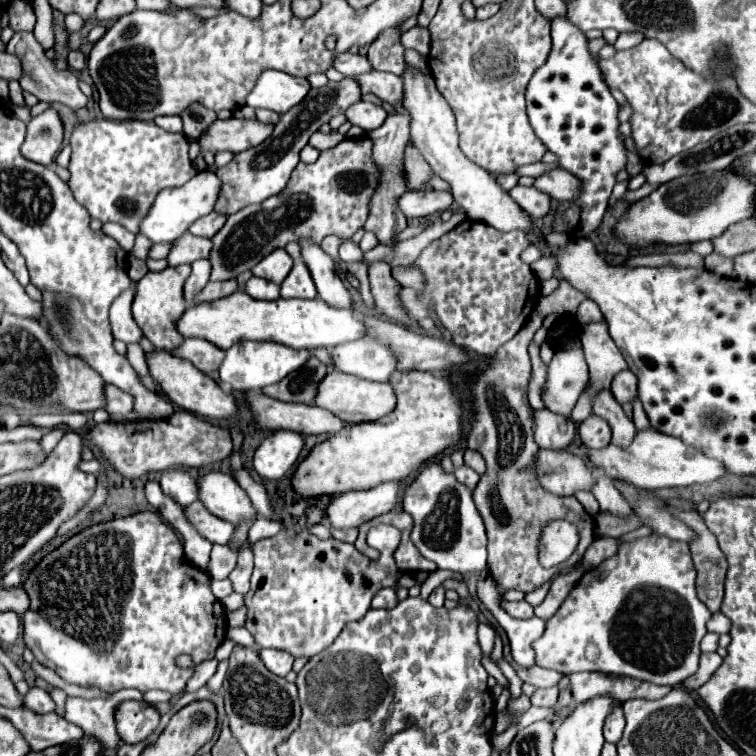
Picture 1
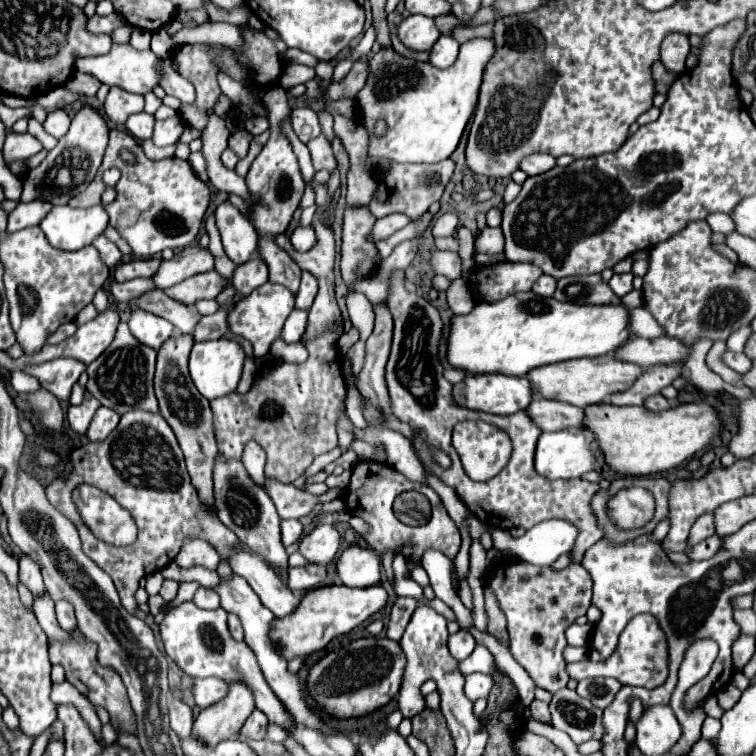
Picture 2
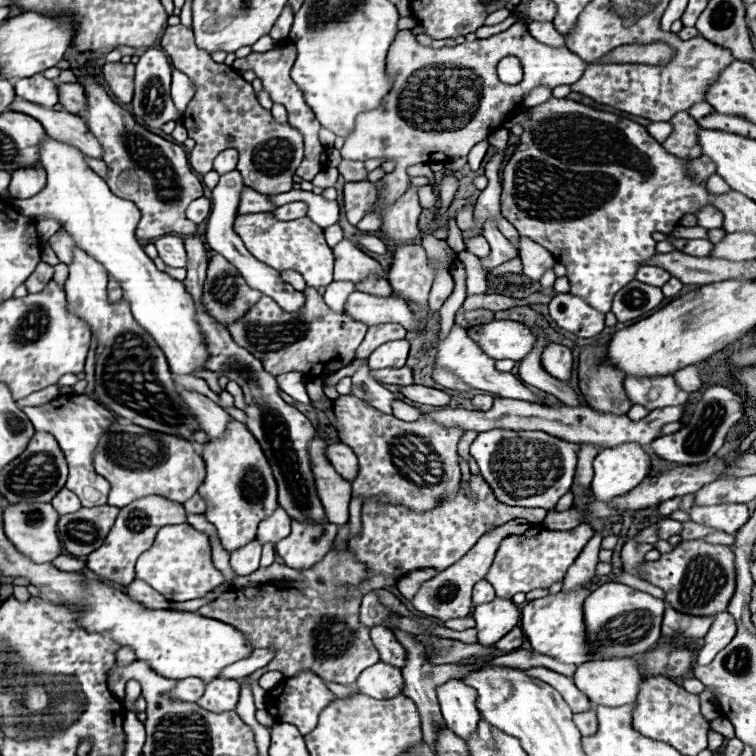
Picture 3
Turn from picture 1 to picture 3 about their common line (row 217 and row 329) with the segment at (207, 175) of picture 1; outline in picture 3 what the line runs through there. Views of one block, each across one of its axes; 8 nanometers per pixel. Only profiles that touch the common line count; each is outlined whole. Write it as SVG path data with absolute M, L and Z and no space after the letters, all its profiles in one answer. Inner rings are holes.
M48 138L44 140L42 144L42 166L48 174L48 182L46 182L46 188L36 194L34 198L28 198L28 200L14 200L14 208L24 214L24 216L30 216L30 218L54 218L62 224L62 228L74 236L76 244L86 252L90 254L92 258L96 258L104 270L122 284L124 288L124 298L130 302L130 308L132 308L132 314L136 318L136 322L156 340L156 344L162 348L162 352L166 354L168 358L168 366L170 366L170 372L172 374L178 374L178 376L186 376L186 374L194 374L198 370L206 370L206 360L210 358L208 354L208 348L206 348L206 342L204 342L204 332L200 330L198 322L196 322L196 306L194 306L194 300L192 296L186 292L184 284L180 280L174 280L172 276L168 276L166 272L160 272L154 262L144 254L142 246L138 244L136 236L134 236L134 230L136 230L136 224L140 220L140 210L136 208L136 204L132 204L130 200L124 200L124 198L118 198L110 192L110 188L106 186L106 182L94 174L78 148L74 146L68 146L68 144L62 144L54 138Z

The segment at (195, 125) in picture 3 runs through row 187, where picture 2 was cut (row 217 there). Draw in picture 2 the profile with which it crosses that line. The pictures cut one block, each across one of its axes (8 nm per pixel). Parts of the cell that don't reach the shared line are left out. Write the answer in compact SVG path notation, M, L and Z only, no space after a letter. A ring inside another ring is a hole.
M282 86L270 88L262 96L262 102L268 108L268 116L270 116L268 120L270 120L272 136L264 144L262 152L256 156L256 160L252 162L252 166L250 166L248 174L246 174L246 186L248 186L250 198L252 198L252 202L248 202L248 206L250 206L250 214L248 216L250 216L250 222L252 222L254 230L258 232L258 254L260 254L260 258L266 262L266 266L270 270L270 282L282 284L282 286L290 288L296 294L302 270L298 268L296 262L292 262L292 258L288 256L288 252L282 250L276 244L276 236L282 234L282 232L286 232L286 228L288 228L288 224L292 220L292 214L294 214L294 210L300 204L300 198L304 194L306 184L304 184L302 174L300 174L298 158L292 152L290 142L286 140L286 136L282 134L282 130L278 126L282 118L290 116L288 100L286 100L286 90Z

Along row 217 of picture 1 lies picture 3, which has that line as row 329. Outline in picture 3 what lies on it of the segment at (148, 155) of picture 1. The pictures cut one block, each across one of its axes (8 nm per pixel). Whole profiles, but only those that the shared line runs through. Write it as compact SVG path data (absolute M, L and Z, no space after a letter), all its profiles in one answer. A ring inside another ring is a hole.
M74 250L74 262L70 264L70 276L64 290L68 312L88 322L96 334L96 342L102 346L102 352L96 360L94 398L110 412L130 420L136 426L194 442L194 432L202 428L198 420L188 412L184 400L180 400L180 392L172 380L164 354L152 336L148 336L148 332L136 324L126 300L118 300L114 304L108 302L106 284L108 278L104 268L100 268L100 264L96 264L96 260L92 260L86 252Z

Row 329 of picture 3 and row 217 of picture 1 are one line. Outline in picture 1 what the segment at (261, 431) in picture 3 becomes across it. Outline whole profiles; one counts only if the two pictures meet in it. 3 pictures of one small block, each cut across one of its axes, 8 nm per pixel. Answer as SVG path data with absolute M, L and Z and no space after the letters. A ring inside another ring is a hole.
M210 212L208 216L202 216L200 220L196 220L188 232L190 234L196 234L196 236L204 236L204 238L212 238L222 226L224 226L226 218L222 214L216 214L216 212Z

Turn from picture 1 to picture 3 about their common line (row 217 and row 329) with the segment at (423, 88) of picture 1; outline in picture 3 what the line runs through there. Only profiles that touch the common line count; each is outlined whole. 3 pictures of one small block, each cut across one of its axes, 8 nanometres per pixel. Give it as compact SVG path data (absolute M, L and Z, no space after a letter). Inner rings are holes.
M492 320L468 330L468 336L494 360L522 360L536 342L532 330L512 320Z

